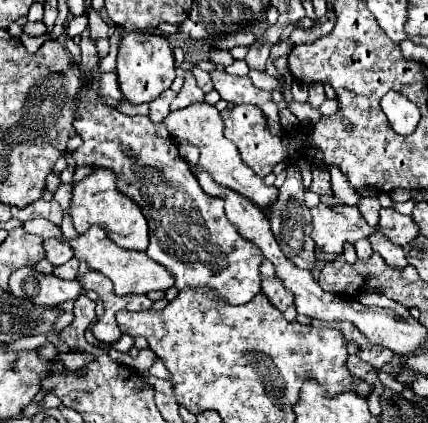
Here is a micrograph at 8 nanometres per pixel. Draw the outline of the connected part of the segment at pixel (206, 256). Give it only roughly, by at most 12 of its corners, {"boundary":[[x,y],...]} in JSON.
{"boundary":[[89,85],[75,163],[105,167],[149,221],[177,289],[235,305],[263,255],[203,193],[163,123]]}

